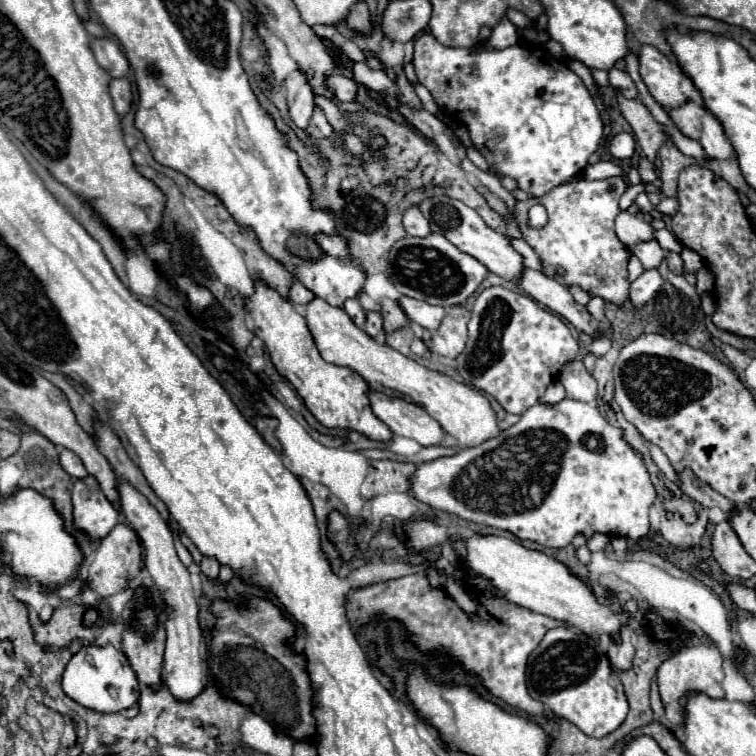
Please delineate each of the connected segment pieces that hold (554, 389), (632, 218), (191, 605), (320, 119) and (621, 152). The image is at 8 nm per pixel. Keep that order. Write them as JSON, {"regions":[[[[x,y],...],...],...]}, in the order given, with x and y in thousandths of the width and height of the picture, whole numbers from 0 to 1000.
{"regions":[[[[734,504],[734,507],[729,507],[729,509],[724,512],[721,522],[716,525],[716,533],[734,536],[734,533],[739,533],[739,530],[745,530],[745,528],[747,528],[747,512],[745,512],[739,504]]],[[[821,279],[813,290],[813,308],[819,311],[819,319],[827,321],[829,327],[837,327],[851,319],[861,319],[864,313],[864,300],[851,292],[843,284],[835,284],[832,279]]],[[[155,631],[155,649],[157,649],[157,665],[160,665],[160,679],[168,687],[171,694],[181,702],[192,721],[192,750],[205,766],[205,779],[221,798],[221,819],[218,819],[218,835],[221,835],[221,856],[218,856],[218,906],[226,914],[226,919],[234,927],[253,927],[258,925],[269,911],[271,911],[271,885],[269,885],[269,872],[266,872],[266,829],[261,821],[261,792],[255,787],[253,766],[247,750],[237,742],[234,729],[231,729],[231,716],[224,694],[216,689],[210,676],[194,665],[194,660],[173,644],[165,634]]],[[[417,142],[411,163],[409,163],[409,179],[417,184],[435,184],[443,179],[440,168],[435,165],[435,160],[430,157],[430,149],[425,142]]],[[[819,176],[808,181],[803,194],[813,210],[835,210],[840,205],[840,184],[832,176]]]]}

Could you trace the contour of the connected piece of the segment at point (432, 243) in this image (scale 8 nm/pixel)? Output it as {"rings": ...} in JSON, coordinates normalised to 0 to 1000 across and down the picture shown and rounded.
{"rings":[[[567,311],[567,313],[536,313],[528,316],[515,332],[512,364],[536,393],[557,396],[570,403],[583,403],[589,409],[599,403],[610,403],[623,393],[636,372],[644,364],[644,353],[634,348],[628,340],[607,332],[589,311]]]}

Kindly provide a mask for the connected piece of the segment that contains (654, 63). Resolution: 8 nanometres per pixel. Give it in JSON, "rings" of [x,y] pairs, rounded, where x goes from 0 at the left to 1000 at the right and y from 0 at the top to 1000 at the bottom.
{"rings":[[[861,60],[848,62],[845,97],[858,123],[877,144],[901,142],[903,136],[909,136],[909,128],[901,120],[901,107],[903,107],[901,89],[885,81],[866,62]]]}

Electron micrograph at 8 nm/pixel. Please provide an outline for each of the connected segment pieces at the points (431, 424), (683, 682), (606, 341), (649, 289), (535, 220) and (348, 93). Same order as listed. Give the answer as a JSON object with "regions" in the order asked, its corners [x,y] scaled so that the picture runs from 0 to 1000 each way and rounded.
{"regions":[[[[491,520],[493,546],[515,562],[522,575],[541,578],[560,591],[589,589],[591,573],[586,565],[565,549],[565,544],[549,533],[538,533],[533,528],[517,528],[509,520]]],[[[930,845],[925,851],[909,853],[890,864],[885,872],[880,872],[869,888],[869,903],[872,903],[872,917],[880,933],[880,946],[890,959],[901,959],[906,951],[906,927],[911,917],[933,917],[943,925],[959,922],[954,911],[954,898],[956,898],[956,877],[954,877],[954,864],[948,853],[940,845]]],[[[806,447],[787,448],[782,454],[782,467],[787,472],[798,472],[810,459],[810,451]]],[[[856,356],[851,358],[837,374],[835,374],[835,382],[832,382],[832,396],[840,406],[851,406],[869,385],[872,380],[880,374],[880,369],[872,364],[869,356]]],[[[708,271],[700,278],[700,299],[705,302],[716,302],[722,298],[725,284],[717,271]]],[[[440,99],[438,104],[435,104],[435,112],[438,112],[438,118],[443,120],[443,126],[446,126],[446,131],[451,131],[451,134],[470,134],[470,128],[472,128],[472,112],[464,107],[464,104],[459,104],[459,102],[454,102],[454,99]]]]}

